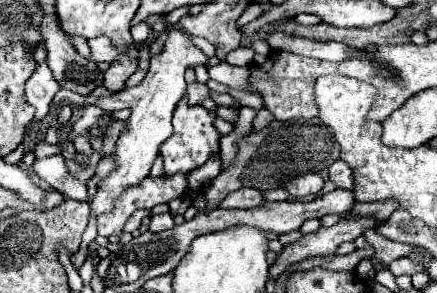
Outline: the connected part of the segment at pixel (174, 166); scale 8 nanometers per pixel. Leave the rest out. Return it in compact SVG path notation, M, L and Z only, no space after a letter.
M182 97L178 101L176 111L174 111L174 119L172 119L174 133L170 139L166 139L162 143L162 149L160 149L166 173L190 173L192 169L204 165L210 159L210 155L220 149L218 141L222 135L214 127L214 119L216 119L214 111L208 111L202 105L188 105L186 97Z

